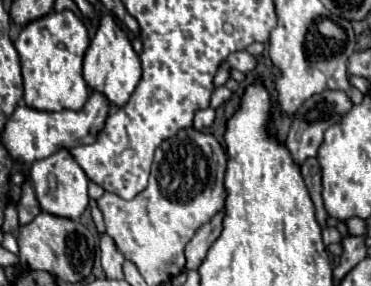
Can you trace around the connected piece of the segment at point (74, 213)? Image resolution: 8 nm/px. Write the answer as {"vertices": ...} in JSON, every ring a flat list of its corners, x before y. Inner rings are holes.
{"vertices":[[61,149,47,159,33,161,31,169,29,169,29,177,33,181,33,189,37,193,37,201,39,201,43,211,59,215,59,217,79,219,81,213,87,209,87,205,89,205,89,197,87,197,89,179,85,175,85,171,79,167,79,163,73,159,69,149]]}

